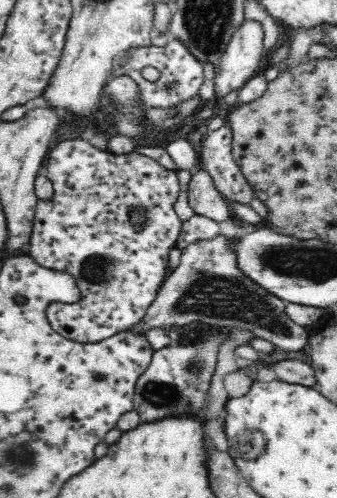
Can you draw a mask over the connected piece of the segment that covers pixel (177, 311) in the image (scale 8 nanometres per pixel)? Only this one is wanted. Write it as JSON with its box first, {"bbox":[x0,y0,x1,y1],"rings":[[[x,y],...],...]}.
{"bbox":[131,235,308,352],"rings":[[[217,235],[213,240],[201,239],[189,243],[181,252],[181,264],[165,278],[156,299],[147,309],[147,314],[131,331],[142,332],[153,328],[170,330],[191,322],[201,322],[226,330],[249,330],[282,350],[300,352],[308,345],[308,332],[289,319],[285,312],[286,302],[267,293],[238,270],[237,257],[231,250],[229,239],[223,235]]]}

